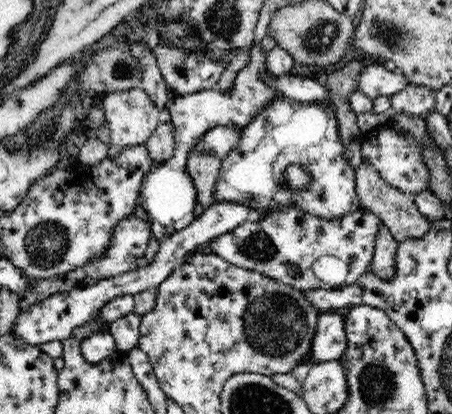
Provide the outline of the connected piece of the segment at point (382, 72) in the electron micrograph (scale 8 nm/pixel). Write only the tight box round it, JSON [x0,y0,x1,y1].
[358,64,412,100]

